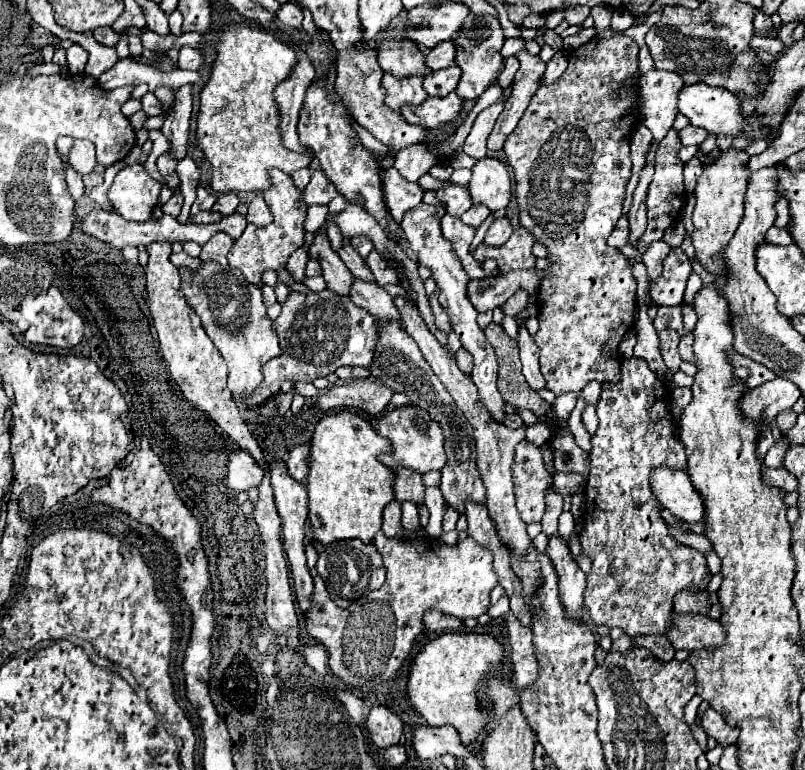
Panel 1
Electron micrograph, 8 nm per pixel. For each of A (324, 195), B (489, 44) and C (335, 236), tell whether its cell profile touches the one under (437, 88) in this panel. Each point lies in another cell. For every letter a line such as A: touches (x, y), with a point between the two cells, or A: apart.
A: apart
B: touches (460, 76)
C: apart

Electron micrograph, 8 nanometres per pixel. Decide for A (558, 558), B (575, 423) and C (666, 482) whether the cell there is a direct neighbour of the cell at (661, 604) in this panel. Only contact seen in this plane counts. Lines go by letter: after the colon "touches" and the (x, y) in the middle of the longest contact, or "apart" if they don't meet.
A: touches (584, 589)
B: touches (590, 442)
C: touches (651, 486)

